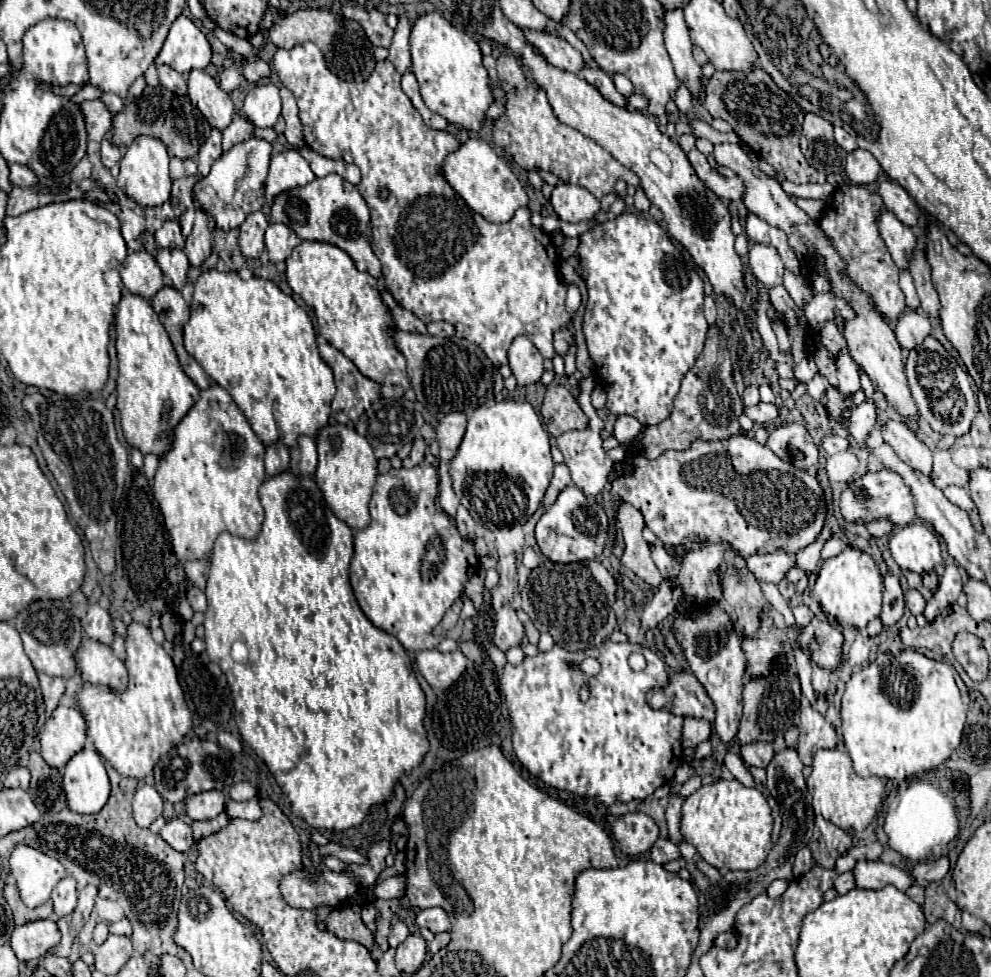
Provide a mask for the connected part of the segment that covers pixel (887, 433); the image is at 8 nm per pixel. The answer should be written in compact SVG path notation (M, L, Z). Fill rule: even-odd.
M886 420L882 436L894 448L898 458L902 458L902 462L932 478L932 450L918 440L906 424L900 420Z

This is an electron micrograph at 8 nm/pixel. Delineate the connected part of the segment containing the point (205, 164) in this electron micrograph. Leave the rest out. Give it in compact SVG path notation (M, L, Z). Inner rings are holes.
M212 130L210 138L204 142L204 146L198 152L198 172L200 176L210 174L212 164L222 156L222 134L220 130Z

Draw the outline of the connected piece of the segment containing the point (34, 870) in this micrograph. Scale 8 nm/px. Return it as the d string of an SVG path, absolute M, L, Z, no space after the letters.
M18 844L10 854L10 872L16 878L20 896L28 908L36 908L50 898L50 892L66 876L64 866L32 846Z

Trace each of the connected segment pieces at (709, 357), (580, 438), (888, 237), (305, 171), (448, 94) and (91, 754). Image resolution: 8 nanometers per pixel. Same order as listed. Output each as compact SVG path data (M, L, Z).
M718 326L708 330L706 346L698 362L684 376L678 396L674 398L674 410L670 418L660 422L658 426L646 426L638 438L638 452L646 454L646 458L658 458L666 450L686 450L694 438L706 440L722 440L740 434L738 418L744 412L742 398L736 392L732 378L732 356L726 348L724 338L720 336Z
M583 377L579 386L578 403L583 411L591 413L589 427L584 432L574 430L566 432L566 434L560 434L560 436L556 438L556 446L558 446L560 452L564 454L564 464L568 466L568 470L570 470L570 474L572 474L572 484L578 486L586 496L598 496L598 494L602 492L602 488L606 486L608 476L610 476L610 472L612 472L612 464L614 464L614 462L606 456L606 452L602 450L600 430L602 430L604 422L600 420L591 402L591 393L595 385L596 381L594 377Z
M882 210L882 214L878 214L878 232L880 238L886 242L886 248L890 250L894 262L898 268L906 268L910 264L910 254L916 246L916 234L914 228L898 222L898 218L894 218L894 214L890 214L890 210Z
M288 148L288 150L272 156L270 174L268 174L268 180L264 186L264 194L266 194L264 212L270 214L270 206L278 194L298 188L298 186L306 186L314 178L316 176L310 170L310 164L300 156L298 150Z
M424 12L416 16L412 24L410 52L412 72L418 78L420 94L426 106L464 130L480 130L484 112L492 104L492 92L478 44L462 30L454 28L440 12Z
M90 744L66 764L64 792L68 808L78 814L96 814L108 802L110 780L102 758Z

